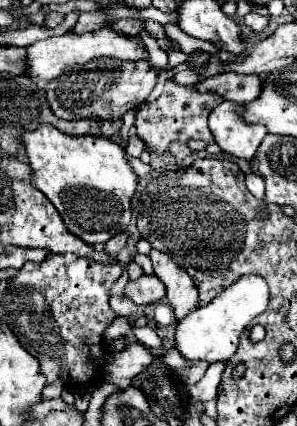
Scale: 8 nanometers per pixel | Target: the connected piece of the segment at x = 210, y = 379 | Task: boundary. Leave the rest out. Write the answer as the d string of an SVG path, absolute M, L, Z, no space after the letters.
M227 361L223 363L211 363L207 373L203 375L203 379L197 385L187 385L183 391L187 391L187 403L193 405L197 401L211 401L217 397L217 387L219 387L219 377L225 369Z

